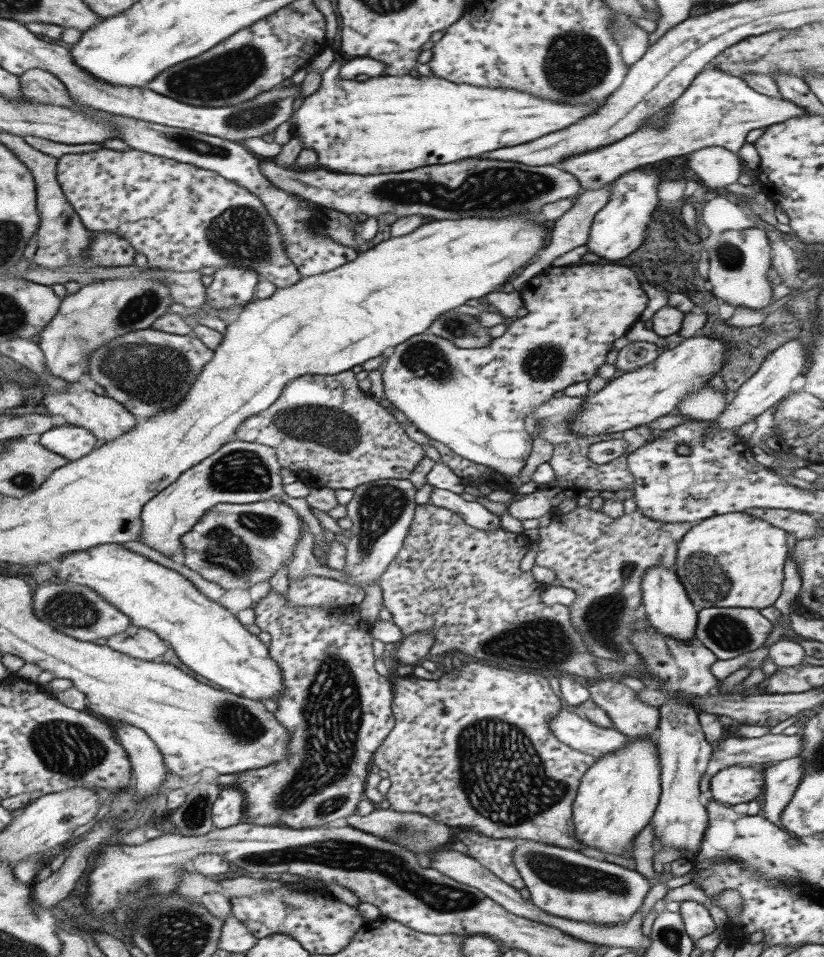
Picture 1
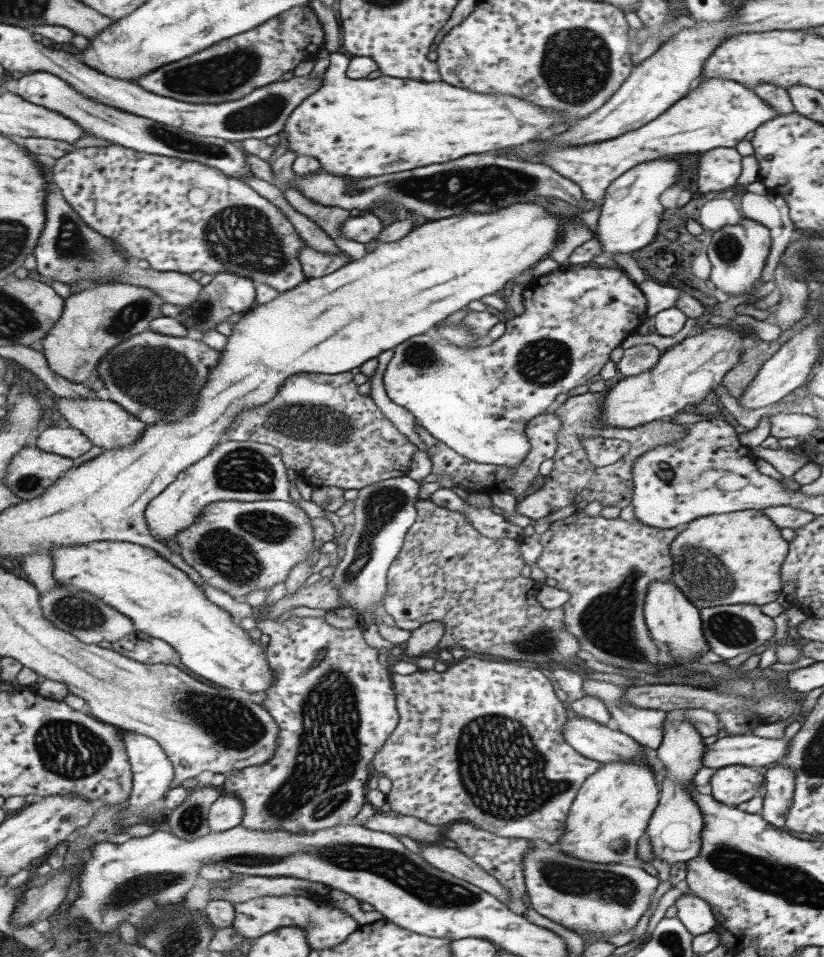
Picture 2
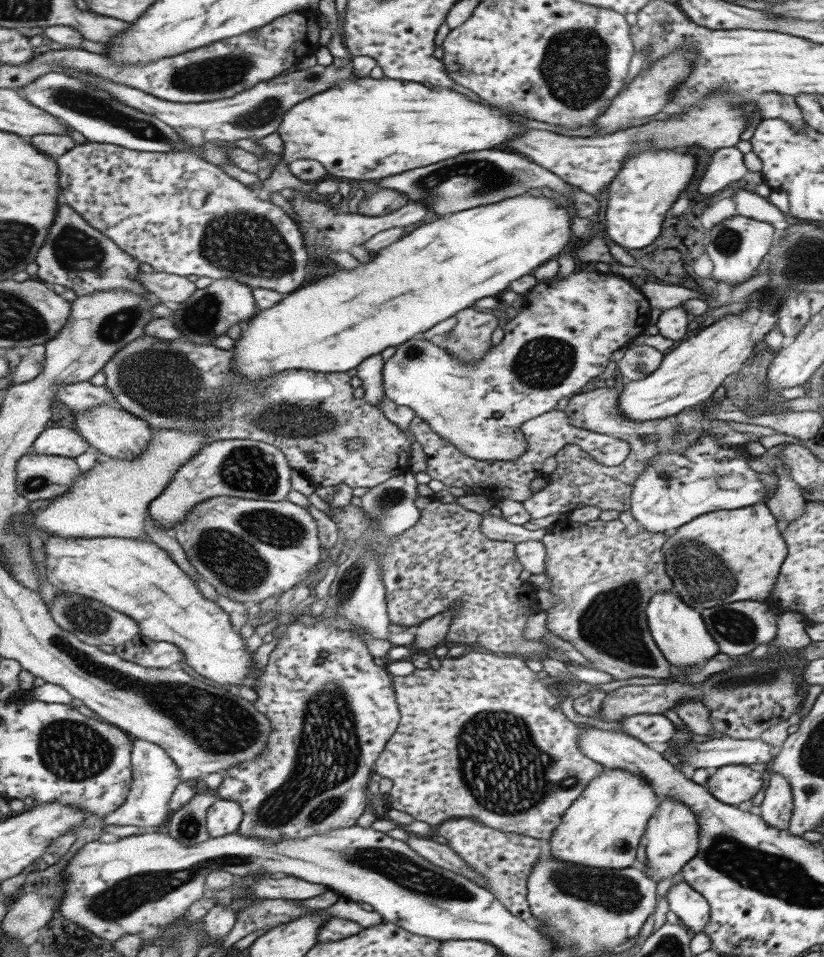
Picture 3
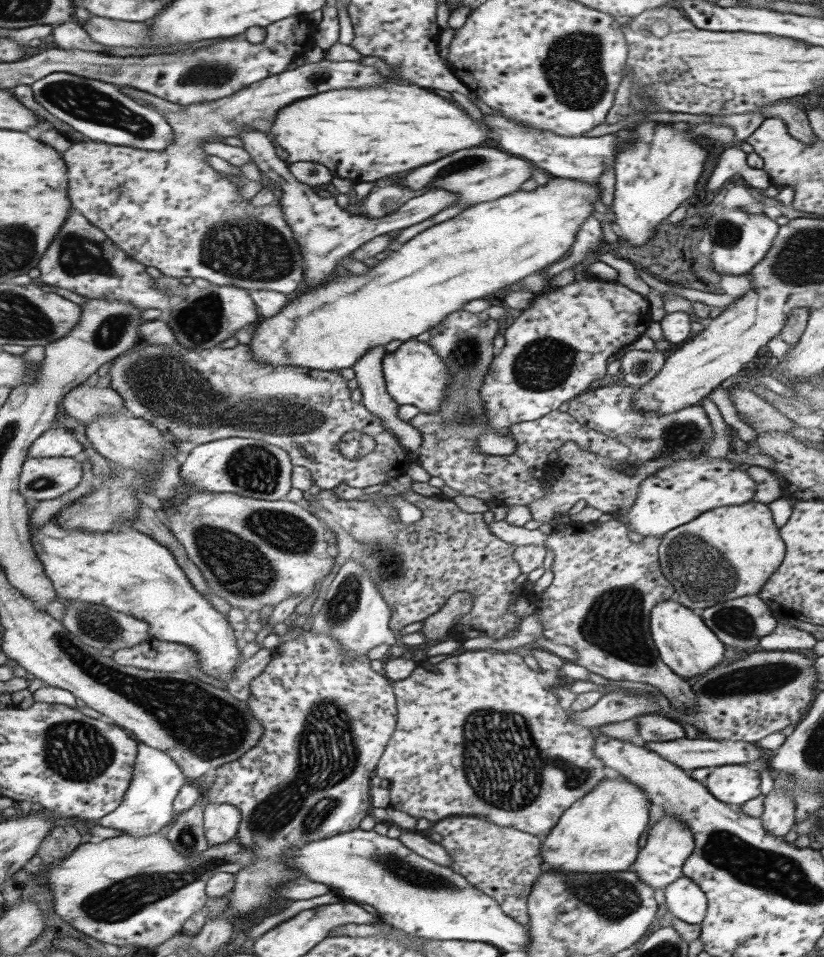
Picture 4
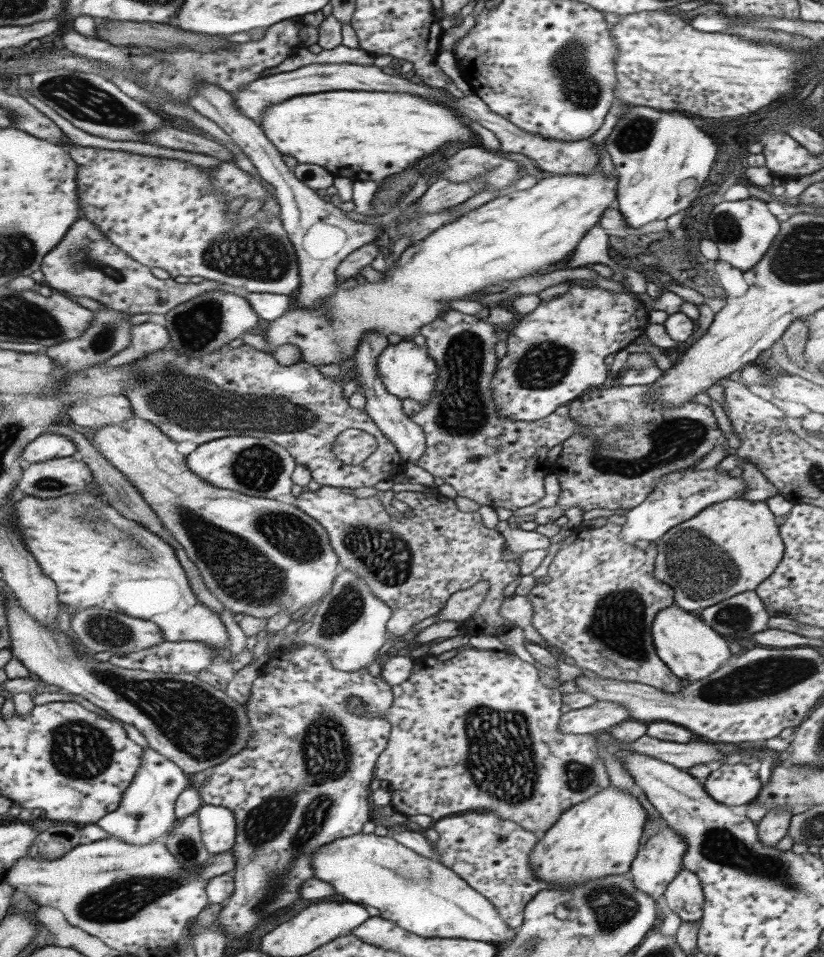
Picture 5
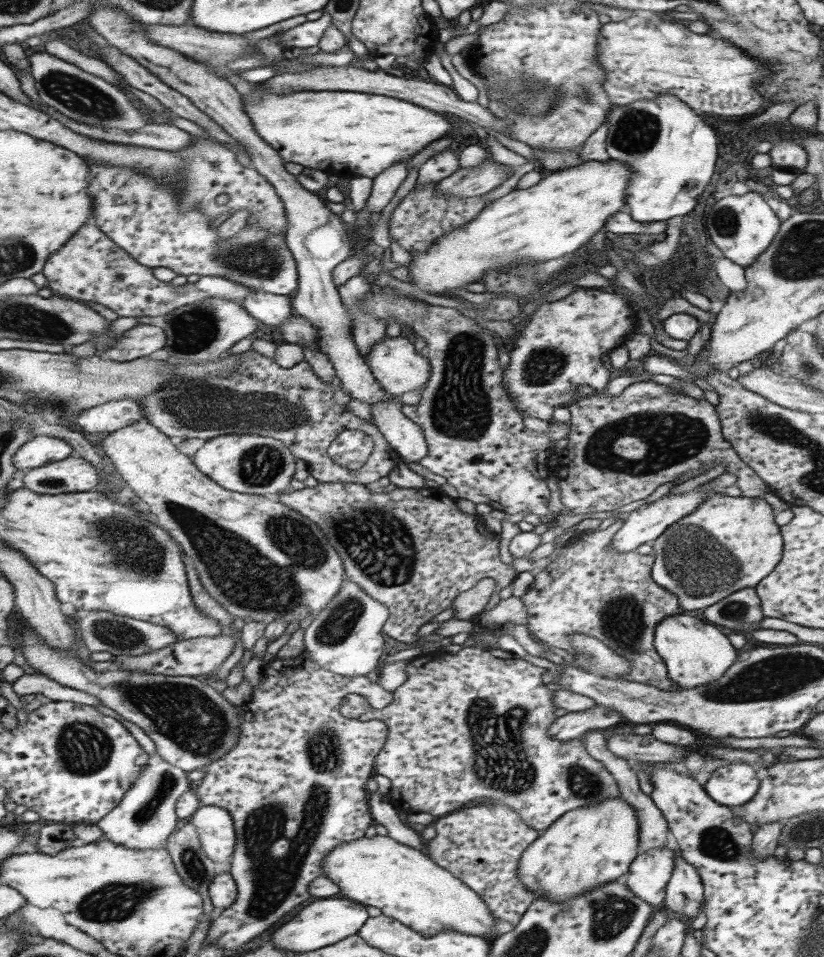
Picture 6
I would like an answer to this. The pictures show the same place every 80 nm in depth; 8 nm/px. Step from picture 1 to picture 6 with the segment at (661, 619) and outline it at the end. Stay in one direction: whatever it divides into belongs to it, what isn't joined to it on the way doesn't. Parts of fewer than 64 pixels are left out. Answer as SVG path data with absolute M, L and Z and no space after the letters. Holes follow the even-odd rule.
M682 611L666 616L657 623L652 645L665 665L669 680L681 689L695 688L717 680L737 657L737 649L727 640L723 630L706 622L699 614Z

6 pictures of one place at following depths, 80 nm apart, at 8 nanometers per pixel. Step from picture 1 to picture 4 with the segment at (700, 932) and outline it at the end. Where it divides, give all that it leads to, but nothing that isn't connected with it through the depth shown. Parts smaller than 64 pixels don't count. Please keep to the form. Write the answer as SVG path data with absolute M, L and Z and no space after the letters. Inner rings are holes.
M681 875L669 883L663 892L664 904L675 918L692 925L703 922L706 896L690 878Z

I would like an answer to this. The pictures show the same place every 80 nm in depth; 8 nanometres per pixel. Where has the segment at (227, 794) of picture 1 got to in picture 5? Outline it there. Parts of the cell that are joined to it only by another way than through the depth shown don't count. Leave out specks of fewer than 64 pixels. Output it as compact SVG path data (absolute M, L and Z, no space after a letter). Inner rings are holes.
M204 804L196 813L205 846L212 855L228 852L236 846L238 824L231 808Z

